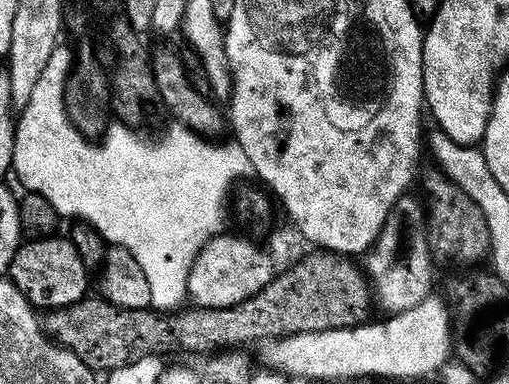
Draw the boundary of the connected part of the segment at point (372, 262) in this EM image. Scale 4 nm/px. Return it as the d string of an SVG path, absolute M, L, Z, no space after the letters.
M409 196L401 197L386 220L382 233L372 248L365 254L365 272L372 286L373 296L387 310L387 314L402 313L416 307L425 297L431 296L434 285L432 254L428 240L428 217L424 205L410 201Z

